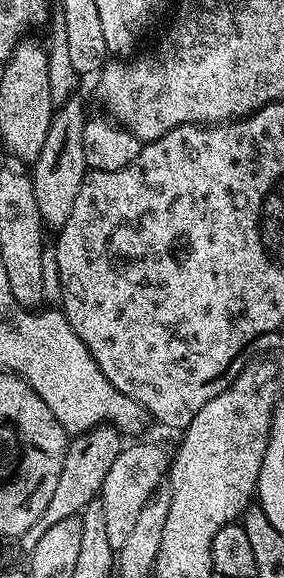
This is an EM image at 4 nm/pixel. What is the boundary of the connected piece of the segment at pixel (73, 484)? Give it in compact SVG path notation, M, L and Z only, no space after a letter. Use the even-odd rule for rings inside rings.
M107 423L98 425L94 429L87 429L85 433L75 434L68 442L68 450L62 459L62 475L58 475L58 483L54 486L54 496L50 498L50 503L46 503L46 511L18 539L18 545L24 555L31 555L34 547L38 547L42 535L54 527L54 523L60 523L62 519L75 517L83 513L84 508L97 500L100 495L100 488L106 479L106 474L110 471L110 466L114 464L114 459L118 459L122 448L122 434L119 429Z

